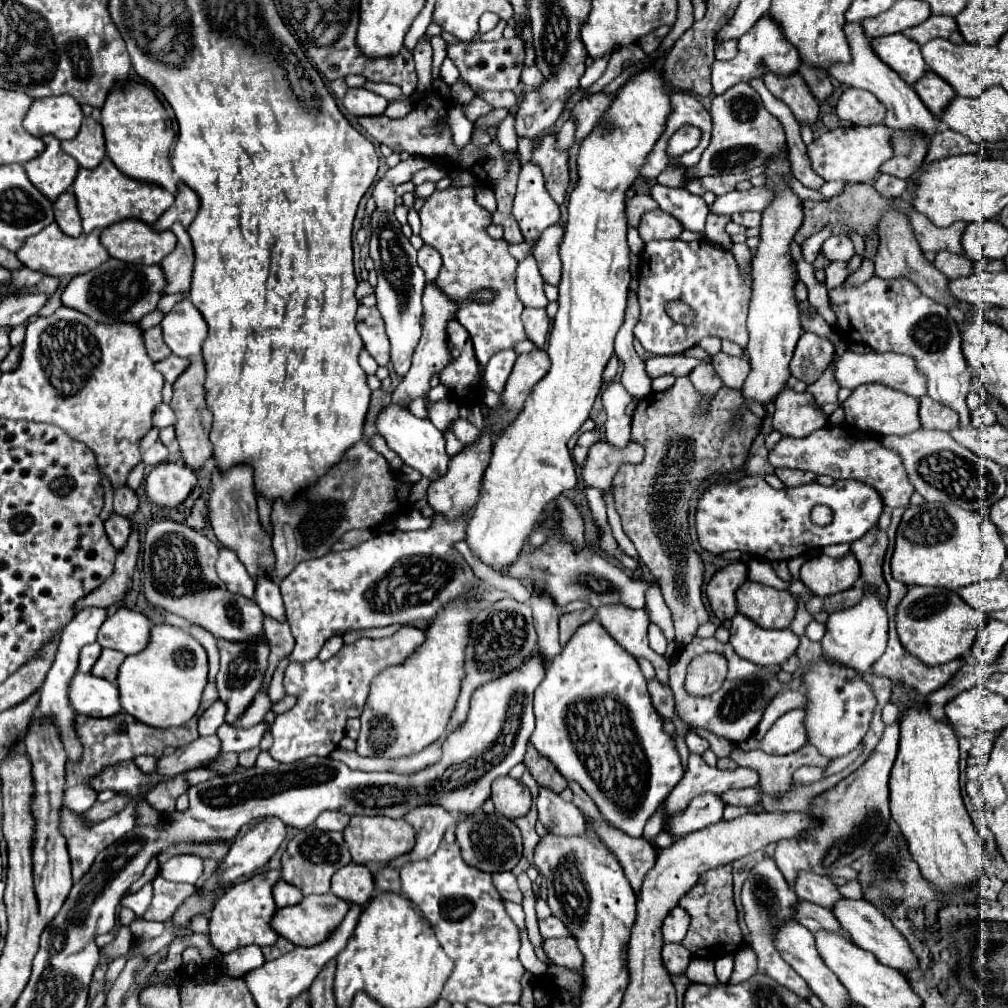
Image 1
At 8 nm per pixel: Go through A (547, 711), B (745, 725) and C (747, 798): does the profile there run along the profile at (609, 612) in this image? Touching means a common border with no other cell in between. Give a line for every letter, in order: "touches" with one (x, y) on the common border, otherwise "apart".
A: touches (614, 638)
B: touches (667, 674)
C: apart

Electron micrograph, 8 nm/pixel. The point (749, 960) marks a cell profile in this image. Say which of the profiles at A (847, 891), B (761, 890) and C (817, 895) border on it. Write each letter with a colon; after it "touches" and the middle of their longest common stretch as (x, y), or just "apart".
A: apart
B: touches (755, 954)
C: apart

